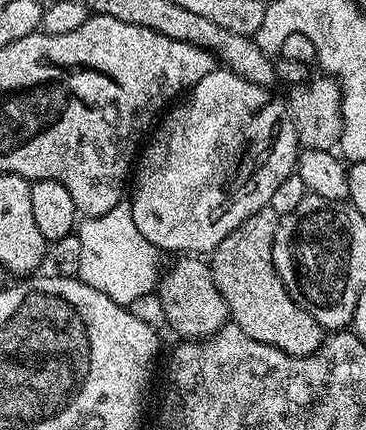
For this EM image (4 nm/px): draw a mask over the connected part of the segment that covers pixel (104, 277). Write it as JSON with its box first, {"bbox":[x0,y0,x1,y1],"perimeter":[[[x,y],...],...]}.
{"bbox":[76,202,161,308],"perimeter":[[[122,202],[103,216],[84,219],[78,225],[76,235],[81,241],[77,276],[89,287],[126,308],[156,289],[161,276],[161,254],[137,229],[128,203]]]}

